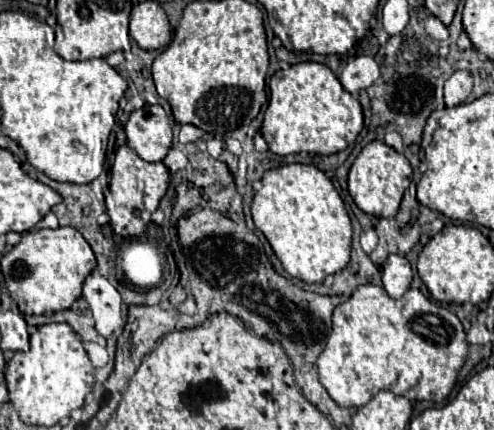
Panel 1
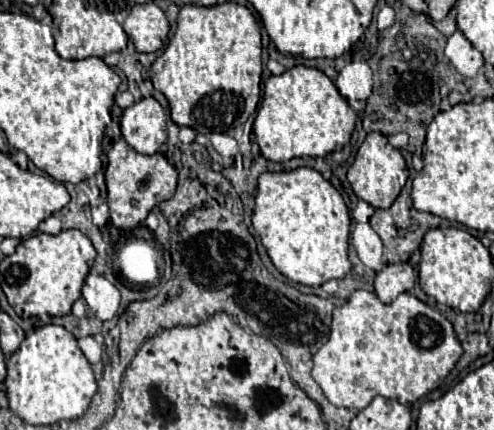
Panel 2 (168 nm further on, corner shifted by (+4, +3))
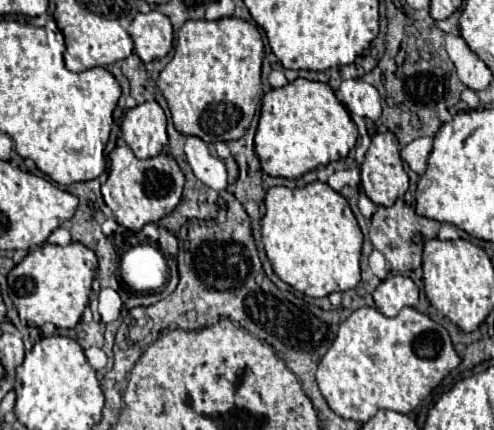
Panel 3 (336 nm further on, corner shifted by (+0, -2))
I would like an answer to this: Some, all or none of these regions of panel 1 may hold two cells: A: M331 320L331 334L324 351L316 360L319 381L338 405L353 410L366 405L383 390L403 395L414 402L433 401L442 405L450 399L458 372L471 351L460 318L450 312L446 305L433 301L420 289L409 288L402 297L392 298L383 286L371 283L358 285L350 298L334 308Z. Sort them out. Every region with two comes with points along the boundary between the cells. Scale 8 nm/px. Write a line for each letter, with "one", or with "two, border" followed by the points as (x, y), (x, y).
A: one

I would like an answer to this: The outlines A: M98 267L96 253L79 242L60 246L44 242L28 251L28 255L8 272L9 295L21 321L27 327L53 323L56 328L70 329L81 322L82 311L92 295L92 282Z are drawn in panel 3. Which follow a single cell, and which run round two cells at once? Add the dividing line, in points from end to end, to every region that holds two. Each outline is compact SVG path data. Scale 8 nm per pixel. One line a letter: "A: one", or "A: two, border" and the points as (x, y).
A: one

